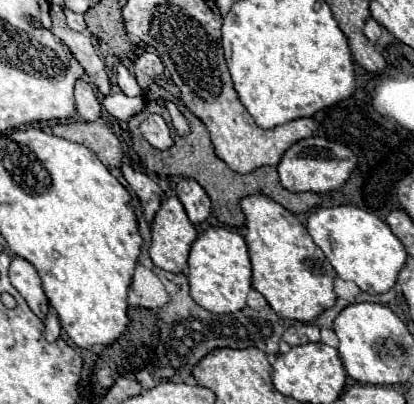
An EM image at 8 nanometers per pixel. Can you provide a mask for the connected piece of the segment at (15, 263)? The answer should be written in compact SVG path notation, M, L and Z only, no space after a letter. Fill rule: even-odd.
M13 257L11 267L9 267L9 279L11 279L11 285L27 301L31 311L45 323L47 315L49 315L49 303L41 289L41 279L39 279L35 267L21 257Z

